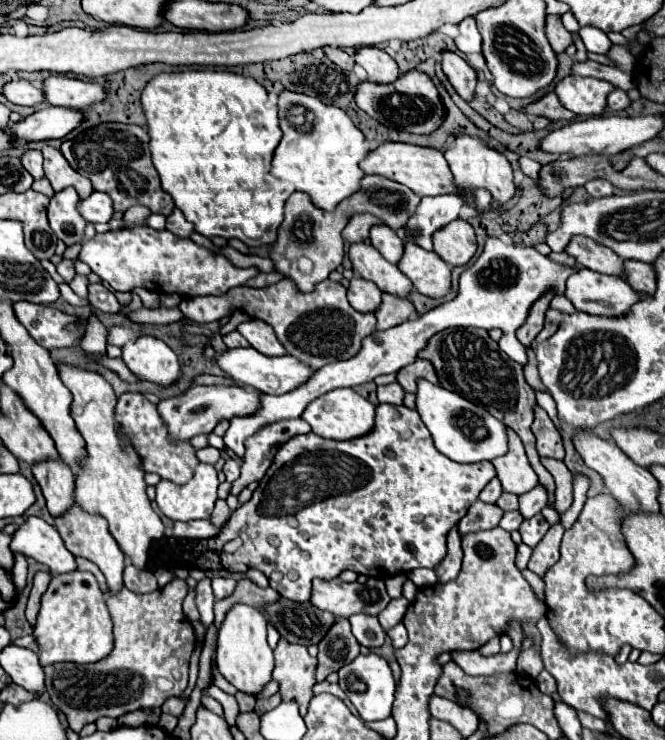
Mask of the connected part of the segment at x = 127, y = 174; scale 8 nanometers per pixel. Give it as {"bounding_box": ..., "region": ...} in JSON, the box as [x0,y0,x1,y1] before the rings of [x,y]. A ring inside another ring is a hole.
{"bounding_box":[61,124,173,216],"region":[[[97,124],[79,132],[73,140],[63,140],[61,152],[81,176],[93,182],[93,188],[111,196],[115,212],[125,212],[131,206],[147,206],[153,214],[169,216],[173,212],[173,200],[163,192],[159,176],[151,164],[149,134],[143,126],[133,124]]]}

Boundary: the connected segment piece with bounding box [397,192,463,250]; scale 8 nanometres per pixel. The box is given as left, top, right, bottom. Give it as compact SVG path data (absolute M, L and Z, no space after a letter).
M451 192L447 196L427 196L421 200L417 212L409 218L409 222L397 230L397 236L405 242L415 242L425 250L433 250L431 234L451 220L457 220L461 206L463 198L457 192Z

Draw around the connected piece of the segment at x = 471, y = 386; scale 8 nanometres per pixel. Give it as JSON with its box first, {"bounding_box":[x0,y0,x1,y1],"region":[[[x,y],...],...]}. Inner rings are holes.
{"bounding_box":[419,328,555,506],"region":[[[447,328],[447,330],[431,336],[431,340],[427,342],[427,348],[423,348],[419,352],[419,358],[427,358],[433,362],[443,388],[447,388],[475,404],[481,404],[497,420],[511,426],[519,434],[519,438],[523,440],[531,468],[537,472],[539,482],[551,492],[549,506],[553,506],[553,492],[555,492],[553,476],[539,462],[539,454],[535,448],[535,436],[531,432],[535,394],[533,394],[531,386],[527,384],[527,380],[523,378],[521,364],[511,360],[505,352],[501,352],[497,342],[491,340],[487,330],[481,330],[481,328]]]}

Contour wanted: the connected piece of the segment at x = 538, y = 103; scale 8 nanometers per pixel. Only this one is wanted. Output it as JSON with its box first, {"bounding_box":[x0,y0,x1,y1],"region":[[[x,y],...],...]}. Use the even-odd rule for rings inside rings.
{"bounding_box":[523,92,575,120],"region":[[[547,92],[543,98],[527,104],[527,108],[523,108],[523,112],[535,114],[535,116],[545,116],[549,120],[573,120],[575,118],[575,114],[571,110],[567,110],[553,92]]]}

